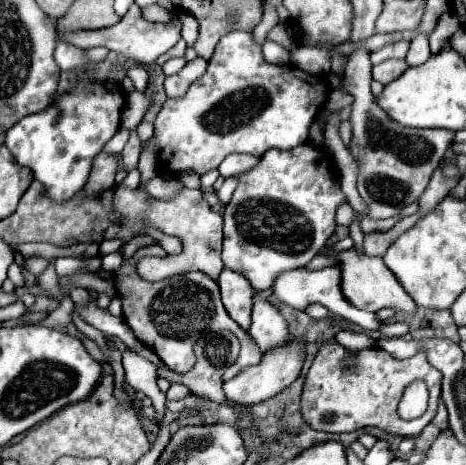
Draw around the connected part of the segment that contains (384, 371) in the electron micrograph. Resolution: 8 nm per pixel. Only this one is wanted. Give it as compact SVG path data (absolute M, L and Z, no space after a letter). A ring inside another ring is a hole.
M326 343L320 347L308 375L304 381L300 405L304 421L318 431L326 433L344 433L344 431L356 431L364 427L380 427L388 433L402 435L402 437L418 437L420 431L434 419L438 399L440 399L440 381L442 373L434 369L426 361L426 353L418 351L414 357L398 361L392 355L388 355L380 347L372 347L366 351L360 351L360 365L356 369L342 369L342 361L348 355L348 351L340 343ZM412 381L424 381L430 393L428 409L424 415L416 419L400 419L398 415L398 403L404 393L404 389Z

